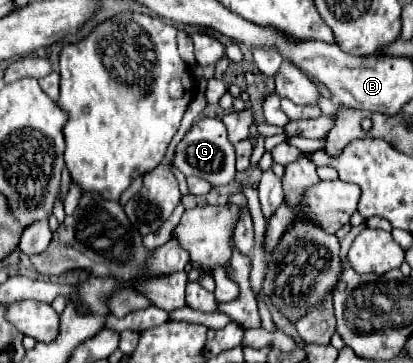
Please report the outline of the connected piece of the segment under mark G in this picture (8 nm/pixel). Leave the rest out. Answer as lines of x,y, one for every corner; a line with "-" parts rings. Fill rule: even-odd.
201,118
177,144
175,166
185,176
197,176
211,186
225,186
235,178
235,148
227,140
227,128
219,118

